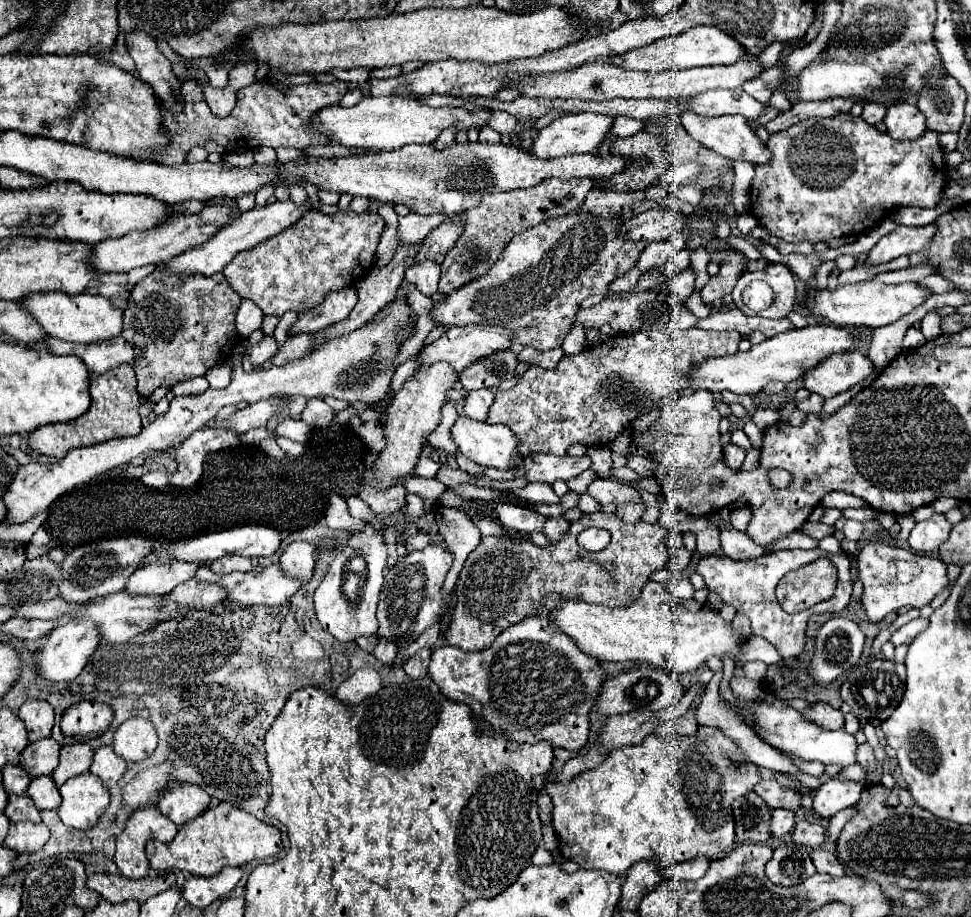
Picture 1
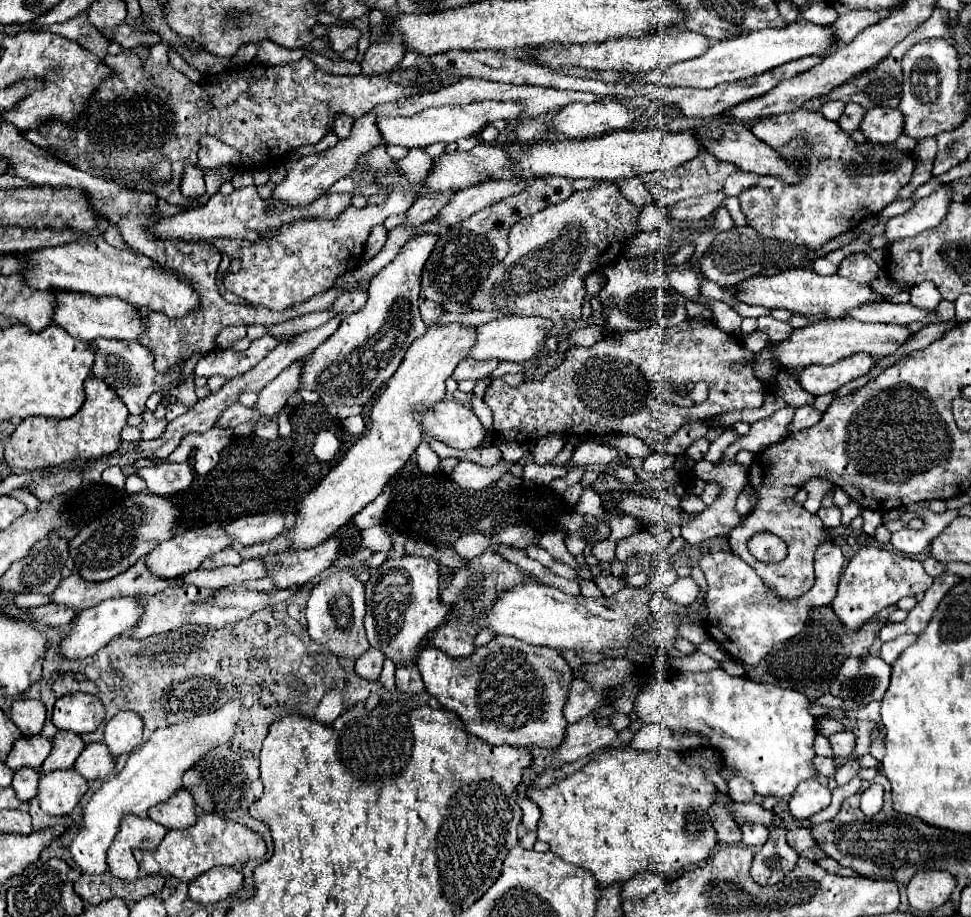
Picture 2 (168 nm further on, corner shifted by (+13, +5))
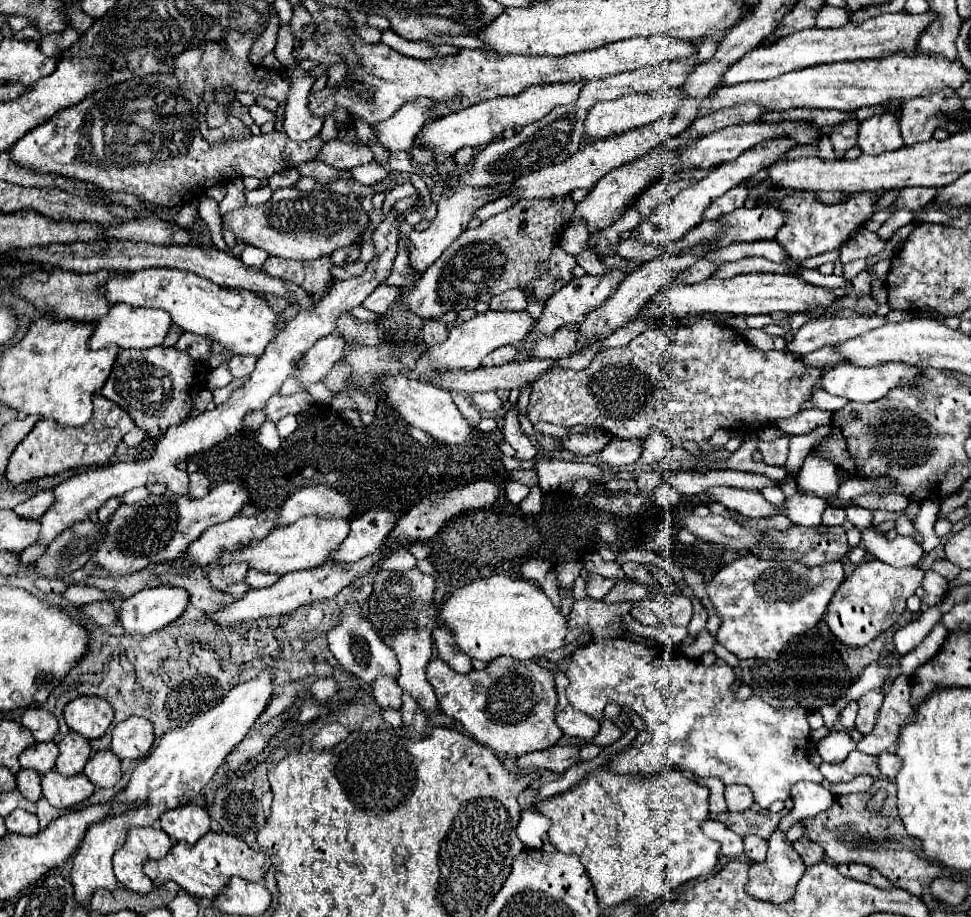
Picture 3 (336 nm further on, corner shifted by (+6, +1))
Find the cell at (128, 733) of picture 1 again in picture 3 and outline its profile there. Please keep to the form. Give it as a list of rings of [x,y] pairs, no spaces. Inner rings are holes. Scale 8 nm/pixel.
[[[131,716],[113,728],[111,750],[121,760],[137,760],[147,754],[153,744],[153,726],[147,718]]]

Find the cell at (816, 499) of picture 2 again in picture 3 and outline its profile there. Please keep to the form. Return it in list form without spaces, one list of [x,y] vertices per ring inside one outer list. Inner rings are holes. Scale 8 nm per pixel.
[[[809,452],[803,468],[797,474],[797,478],[803,478],[801,490],[807,494],[827,498],[827,496],[837,494],[837,490],[839,490],[837,466],[833,462],[829,462],[827,458],[817,456],[815,452]]]

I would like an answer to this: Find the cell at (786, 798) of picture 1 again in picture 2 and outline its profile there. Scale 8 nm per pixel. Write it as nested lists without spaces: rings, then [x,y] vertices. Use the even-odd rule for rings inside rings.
[[[734,776],[734,778],[728,780],[728,796],[734,802],[752,802],[752,798],[754,798],[752,784],[746,778]]]

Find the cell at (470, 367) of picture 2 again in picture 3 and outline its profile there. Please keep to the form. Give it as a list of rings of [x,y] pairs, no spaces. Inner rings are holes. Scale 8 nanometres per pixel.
[[[505,346],[505,348],[497,348],[495,352],[491,352],[491,354],[487,354],[485,358],[483,358],[483,368],[491,368],[491,366],[503,366],[503,364],[507,364],[507,362],[511,362],[513,358],[515,358],[515,350],[511,348],[511,346]]]

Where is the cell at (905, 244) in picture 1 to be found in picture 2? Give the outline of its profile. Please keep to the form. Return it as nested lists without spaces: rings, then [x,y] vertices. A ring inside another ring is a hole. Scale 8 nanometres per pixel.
[[[942,184],[930,196],[918,200],[908,212],[890,218],[886,222],[884,236],[888,238],[888,242],[894,242],[900,238],[920,234],[928,228],[934,228],[944,220],[950,204],[952,204],[952,190],[946,184]]]

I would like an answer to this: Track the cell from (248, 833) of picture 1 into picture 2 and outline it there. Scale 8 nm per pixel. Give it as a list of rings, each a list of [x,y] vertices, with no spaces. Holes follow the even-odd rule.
[[[216,814],[200,816],[198,822],[186,830],[174,830],[174,832],[168,830],[168,834],[154,852],[134,850],[134,858],[138,860],[140,868],[146,874],[168,874],[182,882],[192,882],[200,874],[218,866],[242,868],[248,860],[262,858],[264,854],[266,854],[266,844],[258,834],[254,834],[246,826],[240,826]]]

